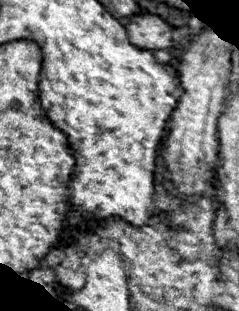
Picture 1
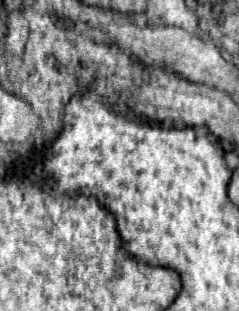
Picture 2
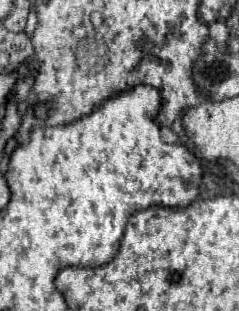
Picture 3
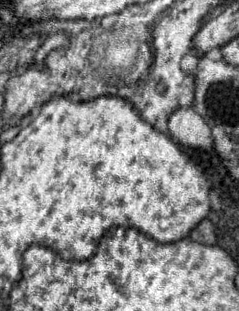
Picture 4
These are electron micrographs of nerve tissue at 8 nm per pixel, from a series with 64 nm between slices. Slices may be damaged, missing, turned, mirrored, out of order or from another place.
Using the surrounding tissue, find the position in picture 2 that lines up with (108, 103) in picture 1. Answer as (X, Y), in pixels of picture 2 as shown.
(161, 189)

